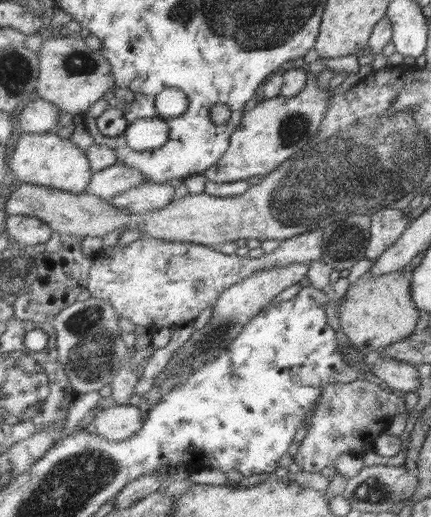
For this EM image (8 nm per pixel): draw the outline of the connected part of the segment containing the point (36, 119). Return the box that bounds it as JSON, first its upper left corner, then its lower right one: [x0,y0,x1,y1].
[19,98,61,134]

